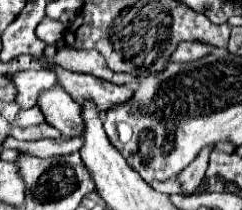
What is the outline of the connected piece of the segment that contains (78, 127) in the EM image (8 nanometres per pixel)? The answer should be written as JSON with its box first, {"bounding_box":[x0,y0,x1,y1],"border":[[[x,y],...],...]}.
{"bounding_box":[37,87,83,137],"border":[[[61,87],[43,91],[41,97],[37,97],[37,105],[45,115],[45,121],[65,137],[81,135],[83,123],[79,117],[79,103],[75,103]]]}

